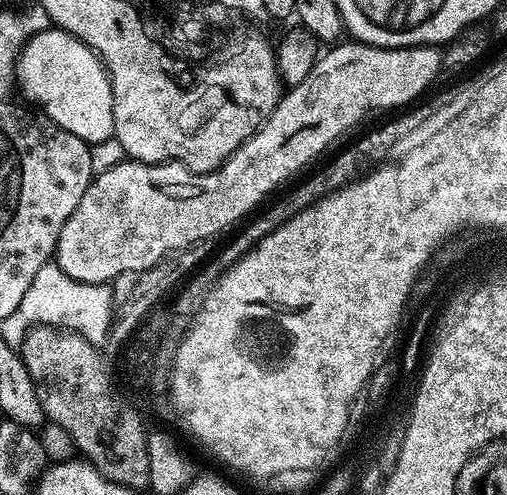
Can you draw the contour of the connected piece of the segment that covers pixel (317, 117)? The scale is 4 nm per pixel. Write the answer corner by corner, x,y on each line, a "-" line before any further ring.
355,39
346,41
333,44
329,53
327,50
317,57
316,66
310,75
281,96
276,110
268,116
266,123
262,123
260,130
246,139
246,143
242,143
242,147
238,147
238,151
227,157
214,172
195,173
179,163
147,165
125,159
109,170
95,174
86,187
86,195
82,195
82,203
74,207
74,215
70,215
70,219
66,219
66,227
62,227
54,254
55,264
72,280
82,284
103,285
114,282
115,277
123,273
135,275
154,267
154,263
161,261
166,254
186,249
198,243
198,239
215,238
215,233
230,228
235,221
243,222
263,197
271,198
277,192
275,189
283,181
291,182
291,177
299,169
307,170
307,165
327,145
334,144
347,129
354,128
371,109
411,106
408,104
415,97
422,96
428,84
442,72
441,50
430,45
387,49
363,45

